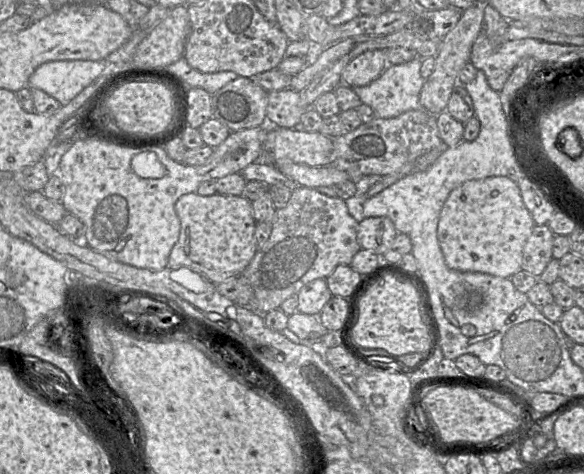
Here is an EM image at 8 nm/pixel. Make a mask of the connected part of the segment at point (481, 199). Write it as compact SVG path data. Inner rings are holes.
M503 176L469 180L445 201L437 238L447 266L460 272L511 277L522 269L523 249L535 223L517 184Z

